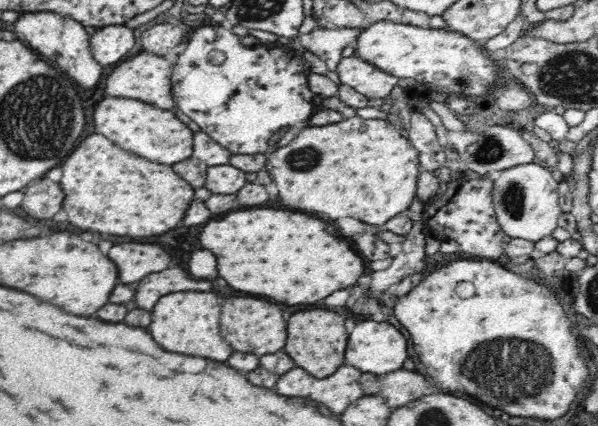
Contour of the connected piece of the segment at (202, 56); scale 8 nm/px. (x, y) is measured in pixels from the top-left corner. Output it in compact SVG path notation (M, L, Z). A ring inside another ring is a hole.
M220 19L196 27L192 33L192 37L187 41L186 49L177 56L177 61L178 63L174 65L174 73L172 73L172 95L174 95L176 107L178 107L184 115L188 115L192 121L195 121L204 133L208 134L216 143L228 149L232 154L246 154L247 156L252 156L255 153L263 153L268 155L275 149L280 149L288 145L302 129L310 126L308 119L310 119L314 107L320 103L321 98L316 96L308 86L308 75L311 71L305 66L303 59L292 57L290 53L286 53L286 51L283 50L283 47L275 44L257 44L247 47L240 42L240 36L234 34L231 28L226 26Z

